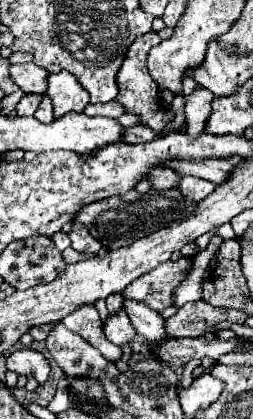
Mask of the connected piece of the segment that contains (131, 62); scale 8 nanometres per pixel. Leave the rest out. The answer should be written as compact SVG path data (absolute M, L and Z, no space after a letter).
M156 31L152 33L146 33L142 37L138 37L128 53L126 53L126 59L122 63L122 67L118 69L118 75L116 75L116 85L118 85L118 95L116 95L116 101L124 107L124 113L134 113L140 117L140 125L144 127L150 127L156 131L156 135L162 135L166 129L168 129L168 123L174 119L172 113L168 113L166 107L162 107L164 103L160 101L160 89L158 85L154 83L154 79L150 77L148 73L148 67L146 67L146 57L148 57L148 51L158 45L162 39L158 37Z

